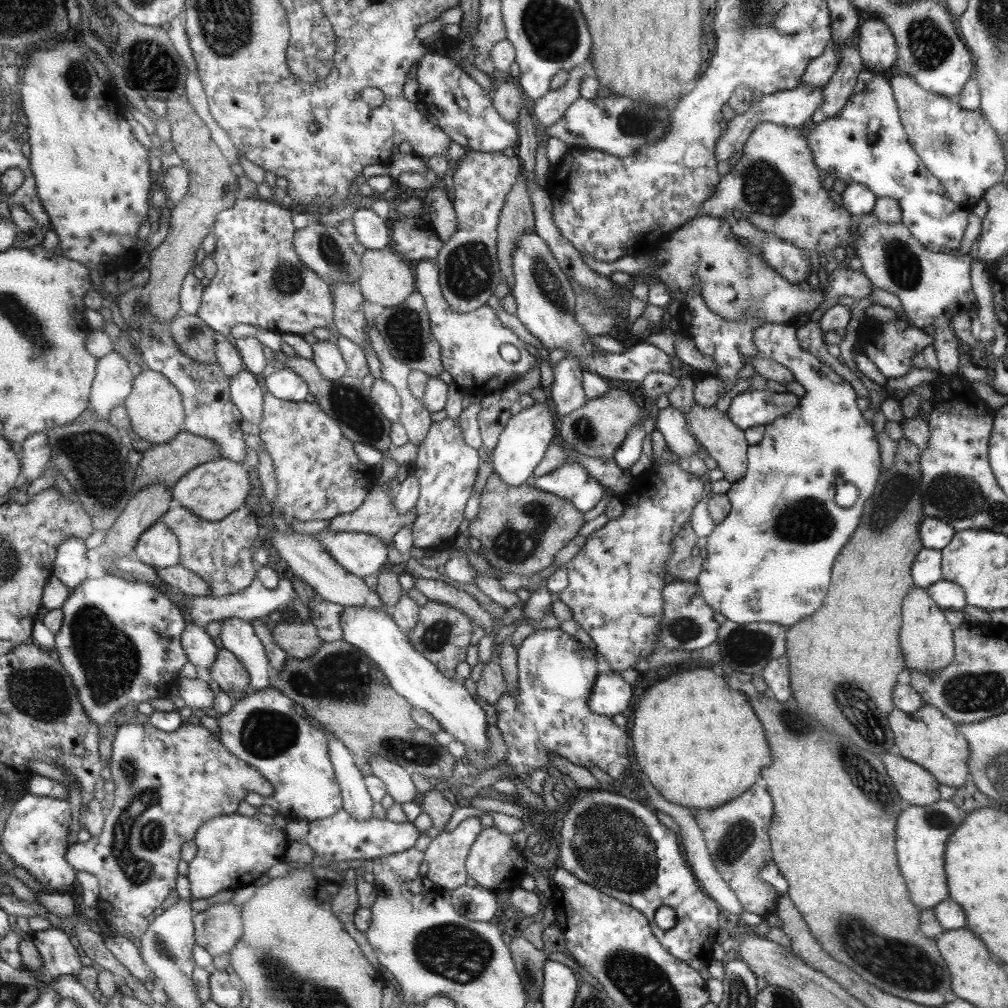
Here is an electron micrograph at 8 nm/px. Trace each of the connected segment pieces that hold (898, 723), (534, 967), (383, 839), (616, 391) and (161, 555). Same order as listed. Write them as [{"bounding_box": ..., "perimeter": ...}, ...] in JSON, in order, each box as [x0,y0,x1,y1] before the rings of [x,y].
[{"bounding_box":[890,705,971,786],"perimeter":[[[932,705],[920,707],[916,712],[907,713],[895,708],[892,711],[890,728],[896,728],[896,745],[899,747],[901,757],[906,757],[916,764],[923,765],[928,772],[934,774],[940,784],[946,786],[964,786],[968,780],[968,769],[971,769],[971,745],[967,738],[958,730],[958,725],[940,709]]]},{"bounding_box":[509,934,547,1002],"perimeter":[[[521,934],[510,939],[509,943],[514,967],[522,979],[529,1002],[540,1001],[544,986],[543,968],[547,961],[546,952],[544,949],[538,950]]]},{"bounding_box":[303,808,421,860],"perimeter":[[[343,808],[335,815],[327,819],[309,821],[309,831],[303,838],[303,842],[310,845],[316,855],[324,860],[370,860],[406,852],[414,847],[421,833],[414,823],[407,821],[402,823],[392,822],[389,819],[370,817],[366,820],[356,820]]]},{"bounding_box":[560,385,642,458],"perimeter":[[[616,385],[604,396],[596,399],[587,399],[587,403],[578,410],[561,417],[560,439],[580,454],[592,458],[613,457],[624,440],[631,432],[631,428],[642,420],[642,408],[634,404],[632,396],[628,394],[626,385]]]},{"bounding_box":[134,519,182,568],"perimeter":[[[163,519],[140,535],[134,551],[144,564],[154,568],[176,566],[182,558],[179,538]]]}]

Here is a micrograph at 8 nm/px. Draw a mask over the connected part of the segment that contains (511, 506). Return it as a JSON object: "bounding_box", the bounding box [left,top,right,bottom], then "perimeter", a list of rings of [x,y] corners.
{"bounding_box":[469,472,586,575],"perimeter":[[[493,472],[480,495],[480,509],[469,524],[472,539],[481,543],[481,556],[502,573],[535,575],[553,562],[564,546],[586,524],[570,501],[533,486],[512,486]]]}

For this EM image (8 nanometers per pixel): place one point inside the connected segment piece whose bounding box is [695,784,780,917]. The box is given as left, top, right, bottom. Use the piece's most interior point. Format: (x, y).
(737, 833)

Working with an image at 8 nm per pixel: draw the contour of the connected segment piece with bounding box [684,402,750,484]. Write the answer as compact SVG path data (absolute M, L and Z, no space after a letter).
M694 402L684 416L689 424L689 430L692 431L698 443L708 451L709 456L716 460L717 468L724 472L724 479L734 484L744 478L747 474L747 450L750 446L746 432L736 425L726 412L721 412L715 407L704 408L698 402Z

